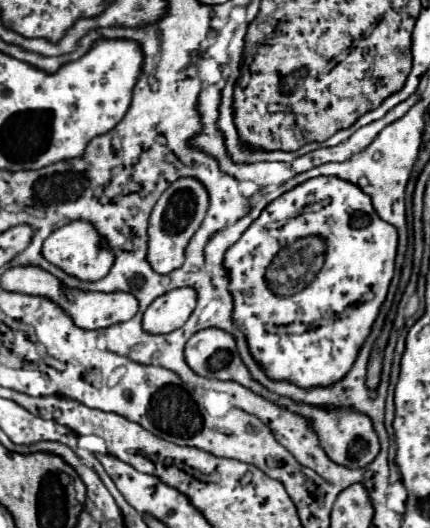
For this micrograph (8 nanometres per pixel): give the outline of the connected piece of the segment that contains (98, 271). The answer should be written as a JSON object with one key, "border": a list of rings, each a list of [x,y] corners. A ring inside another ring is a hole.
{"border":[[[71,221],[59,229],[55,229],[43,243],[43,255],[45,259],[49,259],[53,265],[61,267],[65,273],[75,275],[83,281],[97,281],[103,279],[109,269],[115,263],[115,253],[109,247],[107,239],[101,237],[101,233],[97,231],[97,227],[89,221]]]}

